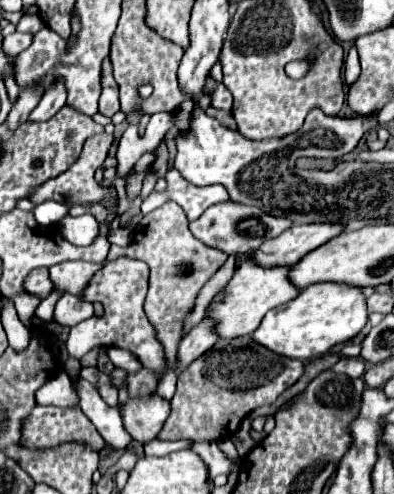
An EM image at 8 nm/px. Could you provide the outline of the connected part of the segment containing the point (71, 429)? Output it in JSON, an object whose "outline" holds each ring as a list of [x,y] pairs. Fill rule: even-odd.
{"outline":[[[35,405],[33,411],[23,419],[21,423],[21,435],[27,435],[27,447],[31,449],[53,449],[63,443],[85,443],[93,451],[101,451],[105,447],[103,437],[97,433],[95,425],[87,419],[87,415],[81,411],[79,405],[75,407],[43,407]],[[37,435],[37,437],[35,437]]]}

